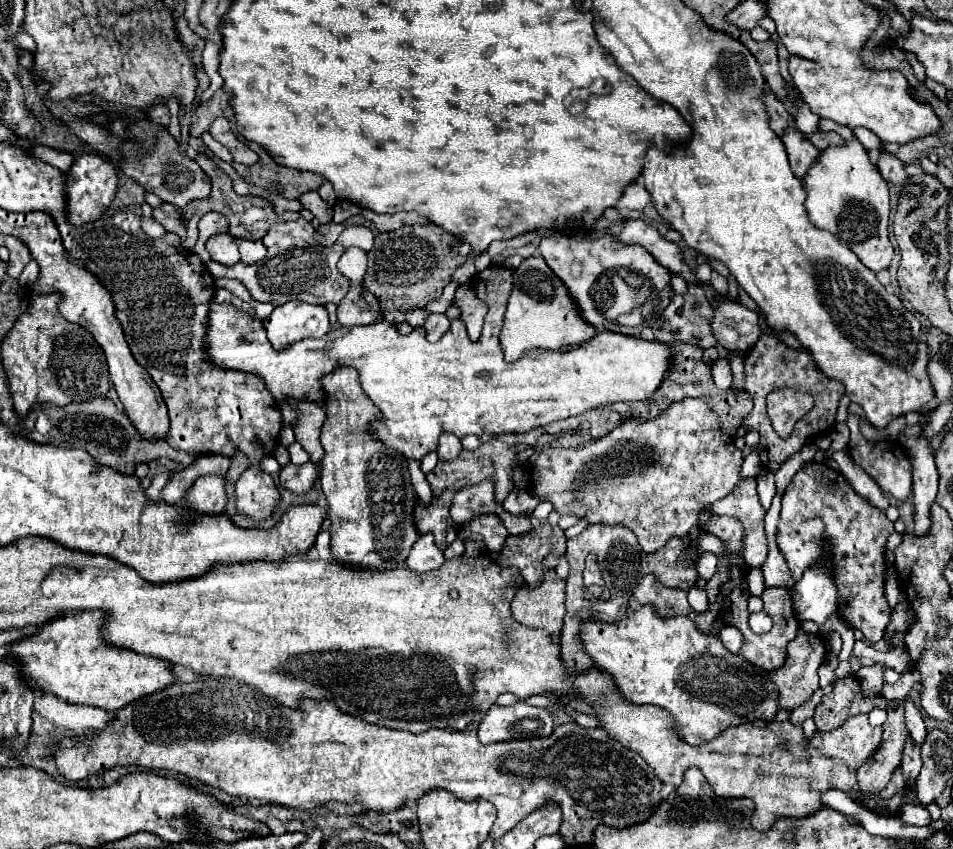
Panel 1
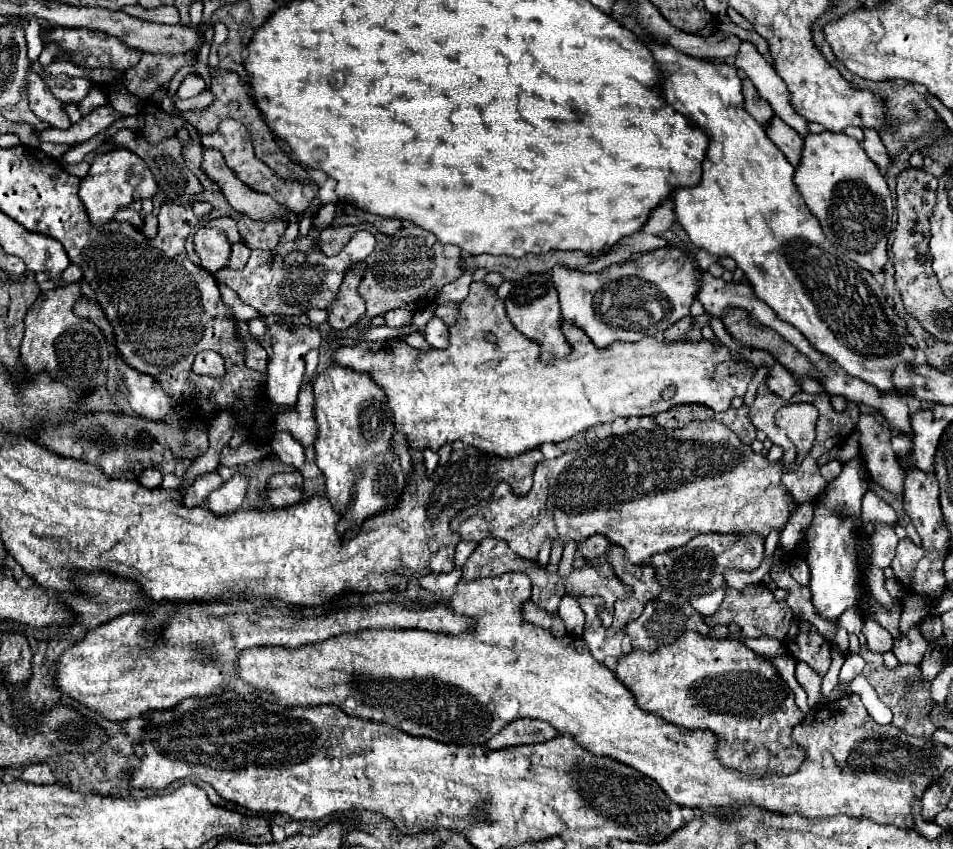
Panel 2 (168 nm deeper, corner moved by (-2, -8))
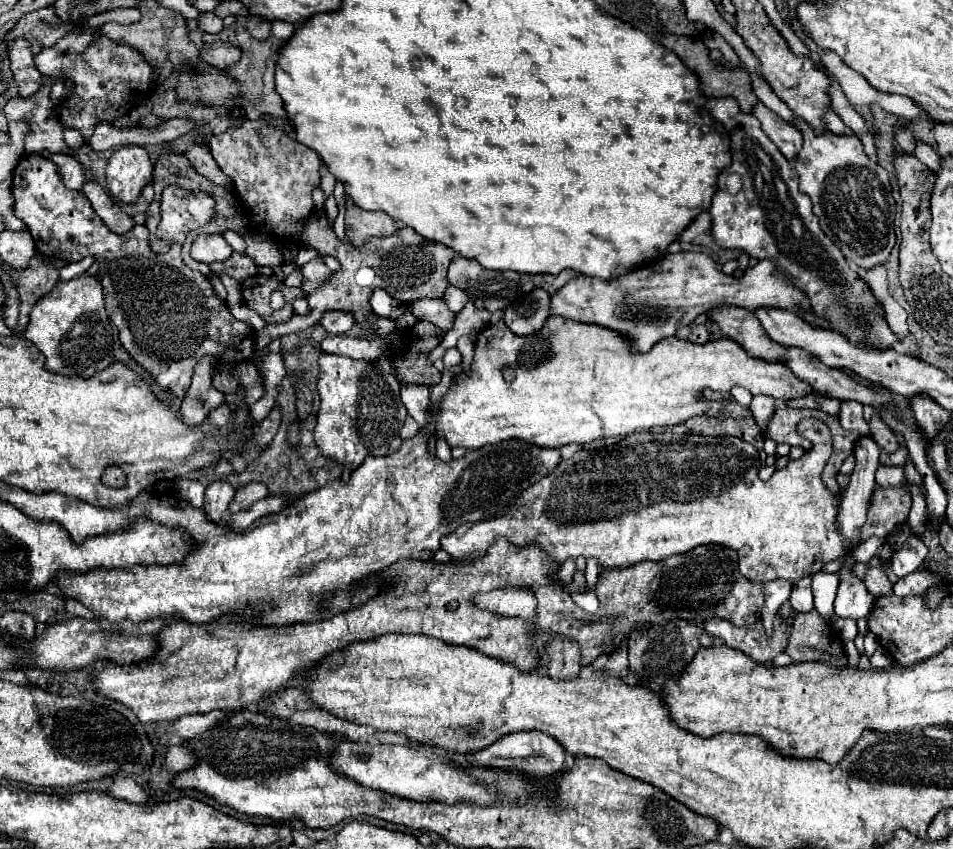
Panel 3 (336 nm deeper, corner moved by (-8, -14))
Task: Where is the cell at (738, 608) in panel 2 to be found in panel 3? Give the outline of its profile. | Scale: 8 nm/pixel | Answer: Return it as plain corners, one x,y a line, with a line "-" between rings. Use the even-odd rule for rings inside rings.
781,617
775,619
773,637
765,635
763,623
755,623
749,627
733,627
733,625
729,625
727,619
709,619
703,623
703,629
711,637
719,639
721,643
743,651
757,663
767,663
777,653
781,653
787,645
789,631
791,631
791,627

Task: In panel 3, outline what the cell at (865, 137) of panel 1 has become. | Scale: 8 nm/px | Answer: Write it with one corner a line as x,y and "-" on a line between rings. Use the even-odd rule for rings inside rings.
831,109
823,115
823,123
825,123
825,125
827,125
827,129
829,129
829,131
833,131
833,133
853,135
853,133
851,133
851,129
849,129
849,127
847,127
847,125
845,125
837,115
835,115
835,111
831,111

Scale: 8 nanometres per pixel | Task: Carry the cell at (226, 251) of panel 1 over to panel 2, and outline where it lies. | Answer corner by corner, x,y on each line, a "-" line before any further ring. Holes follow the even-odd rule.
199,229
195,233
195,251
201,259
201,267
215,273
229,265
231,243
219,229

